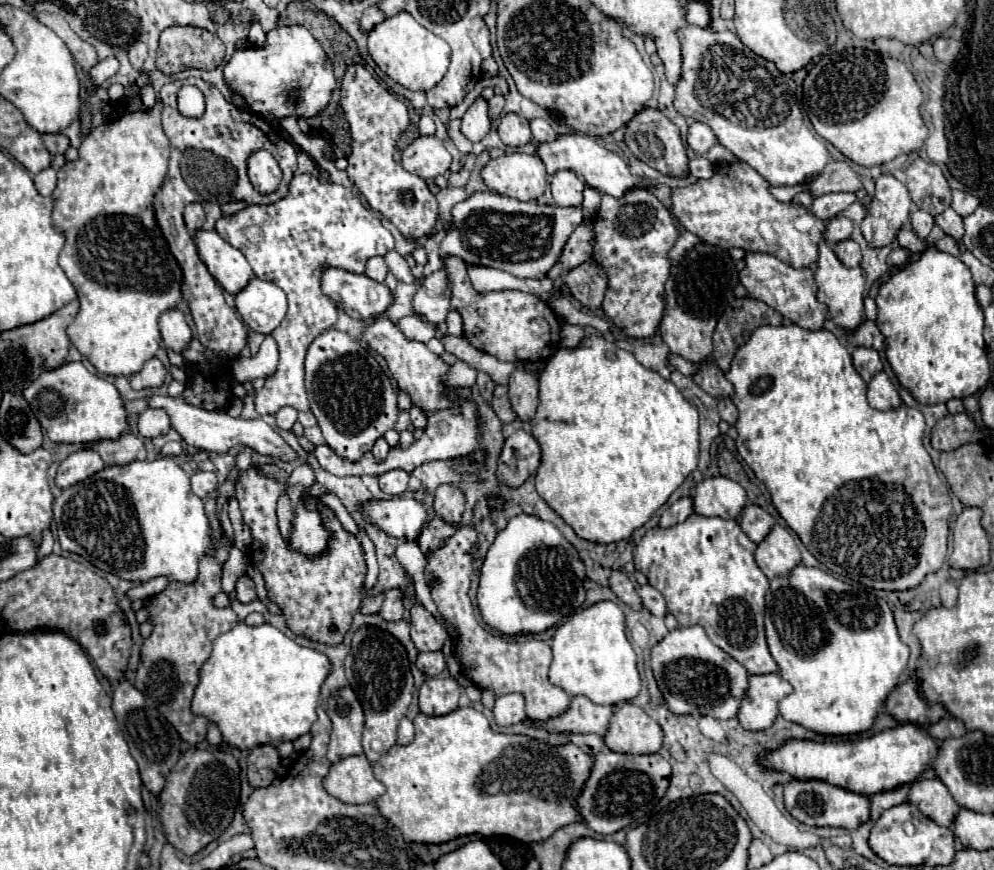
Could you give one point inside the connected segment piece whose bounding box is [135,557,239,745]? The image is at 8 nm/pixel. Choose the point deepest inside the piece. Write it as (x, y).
(185, 621)

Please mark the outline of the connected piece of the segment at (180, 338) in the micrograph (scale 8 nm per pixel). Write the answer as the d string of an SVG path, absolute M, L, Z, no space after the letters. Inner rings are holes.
M179 309L163 313L159 319L159 329L161 329L161 337L163 337L165 347L175 353L183 353L193 339L193 331L187 325L185 315Z

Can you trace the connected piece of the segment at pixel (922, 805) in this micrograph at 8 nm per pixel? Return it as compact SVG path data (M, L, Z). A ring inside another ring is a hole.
M923 779L911 785L909 803L915 803L927 817L943 827L953 827L959 805L939 779Z

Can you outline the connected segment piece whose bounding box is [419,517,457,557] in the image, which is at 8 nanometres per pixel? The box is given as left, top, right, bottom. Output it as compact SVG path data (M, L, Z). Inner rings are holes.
M433 517L421 531L419 537L419 547L425 553L425 557L431 557L431 553L435 553L439 547L443 547L443 543L457 531L455 525L443 521L441 517Z

